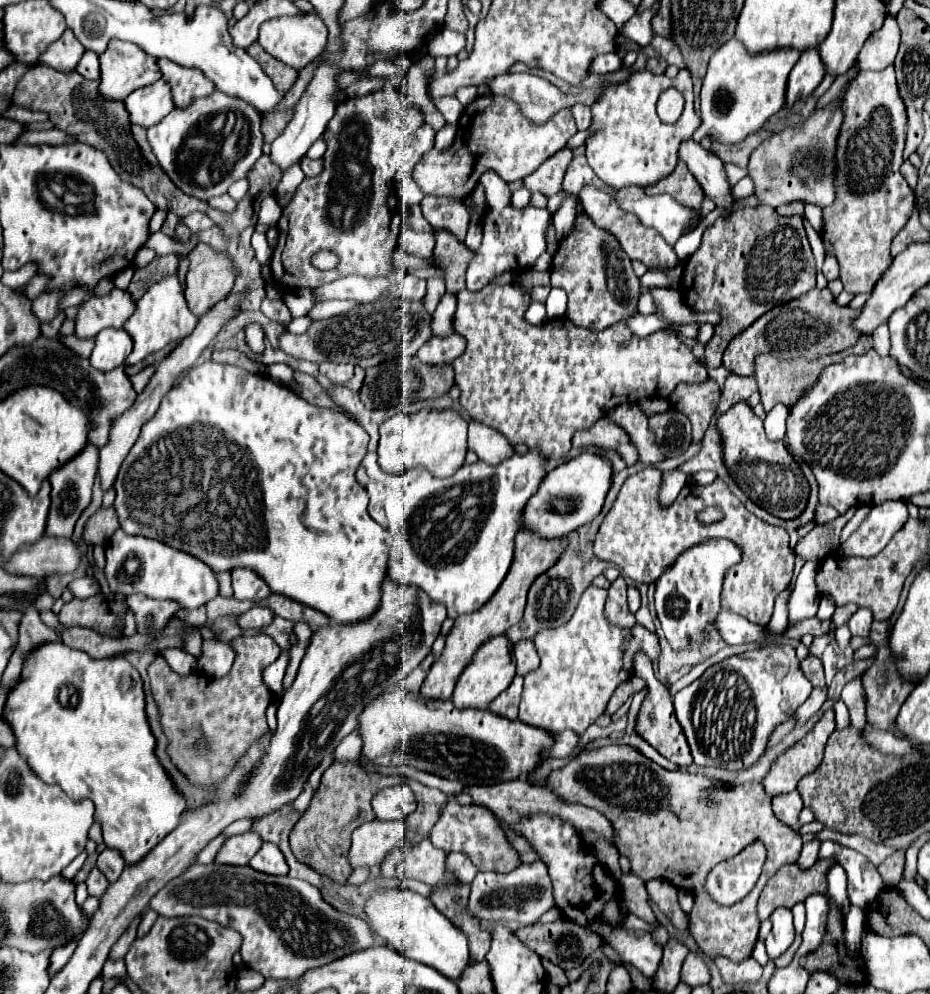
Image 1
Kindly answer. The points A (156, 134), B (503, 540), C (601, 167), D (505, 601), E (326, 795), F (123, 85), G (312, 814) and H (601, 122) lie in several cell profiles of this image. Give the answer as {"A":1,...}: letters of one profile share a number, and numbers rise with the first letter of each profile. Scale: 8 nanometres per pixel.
{"A":1,"B":2,"C":3,"D":4,"E":5,"F":6,"G":5,"H":3}

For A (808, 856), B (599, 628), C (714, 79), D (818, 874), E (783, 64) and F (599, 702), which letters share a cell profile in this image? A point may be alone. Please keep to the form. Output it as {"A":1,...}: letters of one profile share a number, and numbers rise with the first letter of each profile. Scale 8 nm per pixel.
{"A":1,"B":2,"C":3,"D":4,"E":3,"F":2}

